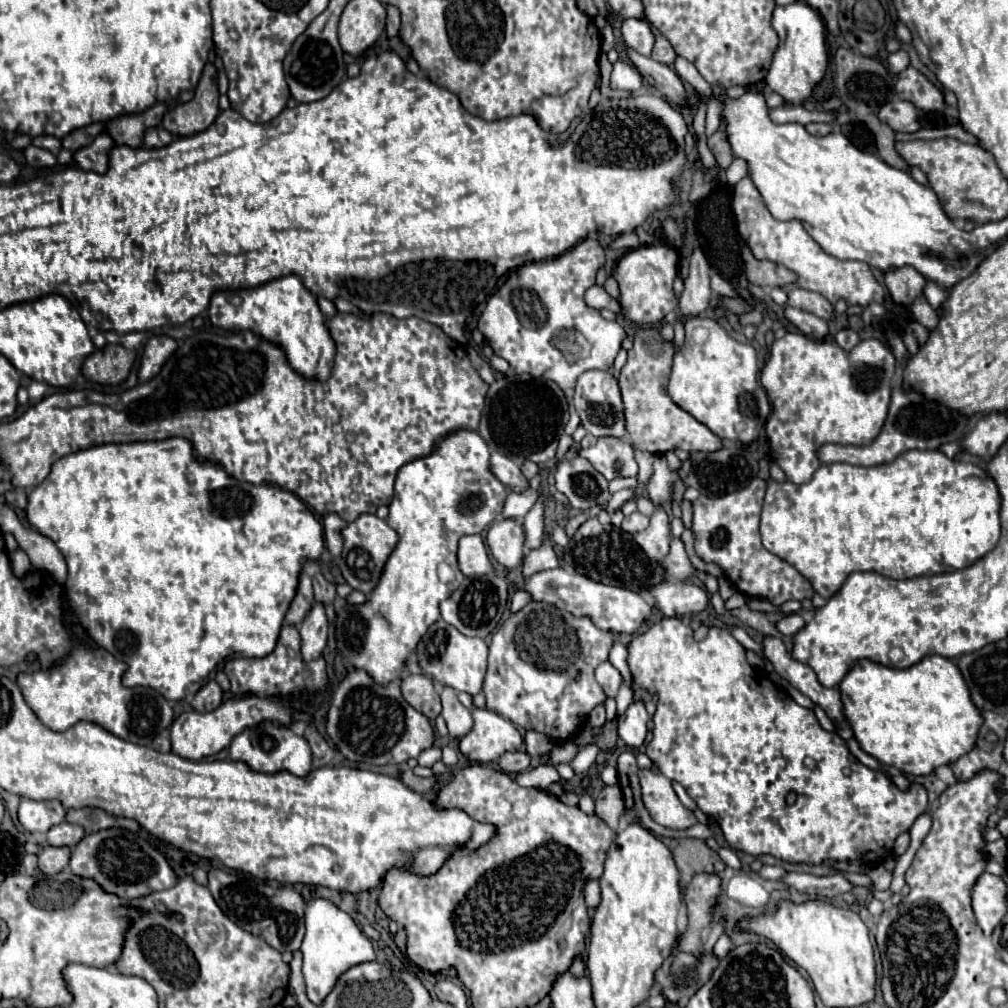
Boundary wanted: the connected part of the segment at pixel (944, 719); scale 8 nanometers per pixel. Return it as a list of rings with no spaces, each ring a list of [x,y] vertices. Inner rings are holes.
[[[928,655],[908,669],[892,669],[868,659],[856,661],[852,671],[842,679],[840,693],[844,715],[860,747],[880,763],[910,775],[930,775],[936,767],[958,761],[958,757],[970,753],[982,727],[982,713],[974,701],[970,701],[970,689],[966,689],[962,673],[958,673],[954,661],[940,655]]]

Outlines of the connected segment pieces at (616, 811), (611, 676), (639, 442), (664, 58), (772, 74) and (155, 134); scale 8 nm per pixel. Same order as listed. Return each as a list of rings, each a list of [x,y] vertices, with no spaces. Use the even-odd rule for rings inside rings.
[[[618,785],[604,787],[598,797],[596,797],[596,815],[610,825],[610,829],[616,831],[618,827],[618,817],[624,811],[624,801],[622,801],[622,791]]]
[[[604,661],[596,669],[596,681],[602,685],[602,689],[604,689],[604,693],[608,697],[616,697],[616,691],[618,691],[618,687],[622,683],[622,675],[608,661]]]
[[[666,341],[658,345],[658,357],[654,357],[654,349],[646,349],[646,345],[634,345],[628,351],[628,363],[622,367],[618,377],[624,399],[626,429],[632,441],[636,443],[636,447],[650,453],[666,453],[674,447],[680,447],[684,451],[720,449],[722,439],[714,435],[706,425],[698,423],[690,413],[680,409],[666,393],[674,353],[676,351],[672,351],[672,343]]]
[[[654,29],[654,35],[656,35],[656,45],[654,45],[654,51],[652,51],[652,59],[660,61],[660,63],[666,63],[666,65],[674,65],[676,61],[676,53],[672,49],[672,45],[668,43],[666,37],[662,37],[662,33],[658,29]]]
[[[796,1],[792,5],[776,7],[771,24],[778,33],[779,45],[772,59],[772,67],[766,75],[766,85],[784,99],[784,105],[802,105],[812,95],[814,85],[818,85],[824,79],[828,69],[824,21],[806,3]]]
[[[148,129],[144,135],[144,147],[164,147],[166,143],[160,137],[160,129]]]

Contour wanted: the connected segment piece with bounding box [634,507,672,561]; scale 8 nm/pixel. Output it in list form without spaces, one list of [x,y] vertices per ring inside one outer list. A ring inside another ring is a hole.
[[[658,507],[654,511],[654,515],[650,517],[650,525],[648,529],[640,531],[634,535],[634,541],[638,541],[638,545],[642,547],[642,551],[654,559],[660,561],[666,557],[668,549],[670,549],[670,541],[672,541],[672,533],[670,533],[670,521],[668,515],[664,513],[662,507]]]

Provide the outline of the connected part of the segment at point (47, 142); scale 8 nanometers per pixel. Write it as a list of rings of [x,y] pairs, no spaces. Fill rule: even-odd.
[[[42,135],[33,138],[32,144],[37,147],[49,150],[54,155],[57,155],[62,148],[61,140],[57,139],[54,136]]]

